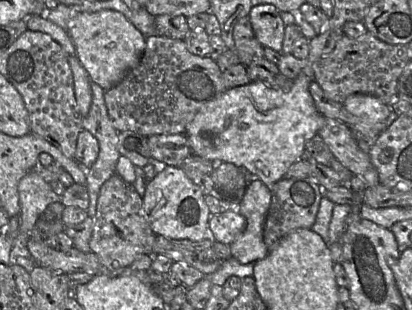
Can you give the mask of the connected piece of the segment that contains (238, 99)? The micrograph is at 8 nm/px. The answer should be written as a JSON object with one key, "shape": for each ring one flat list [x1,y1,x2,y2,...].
{"shape":[[302,71,292,80,289,89,275,89,261,82,226,89,204,106,187,125,184,135,193,154,213,163,228,162,257,176,266,185,282,179,289,167,301,160,308,140,318,134,325,117,317,110,309,92,311,79]]}

